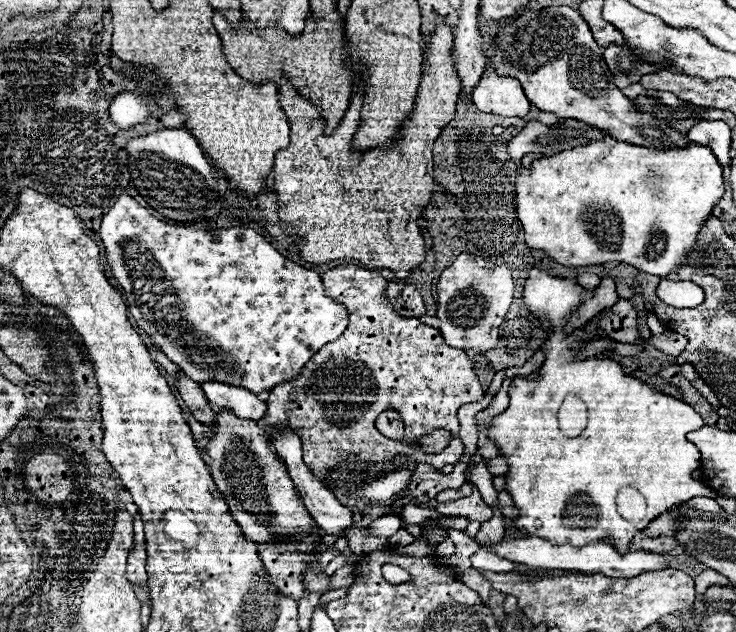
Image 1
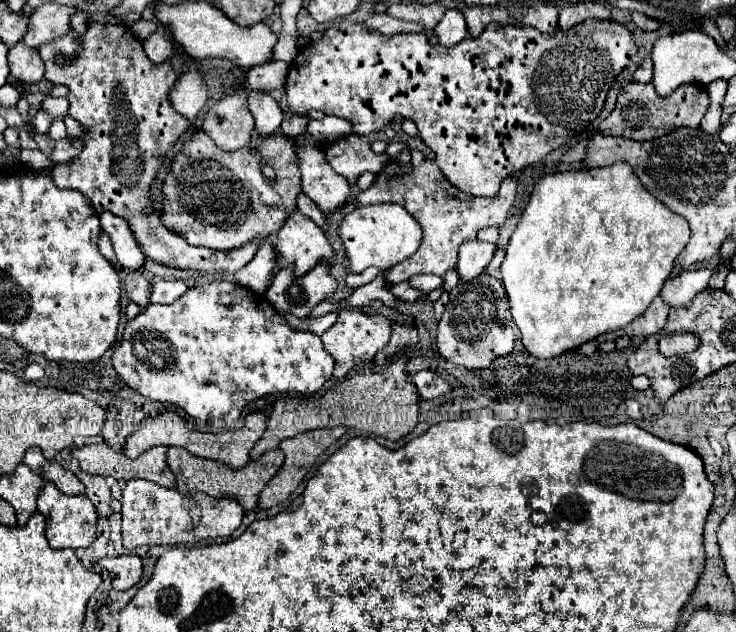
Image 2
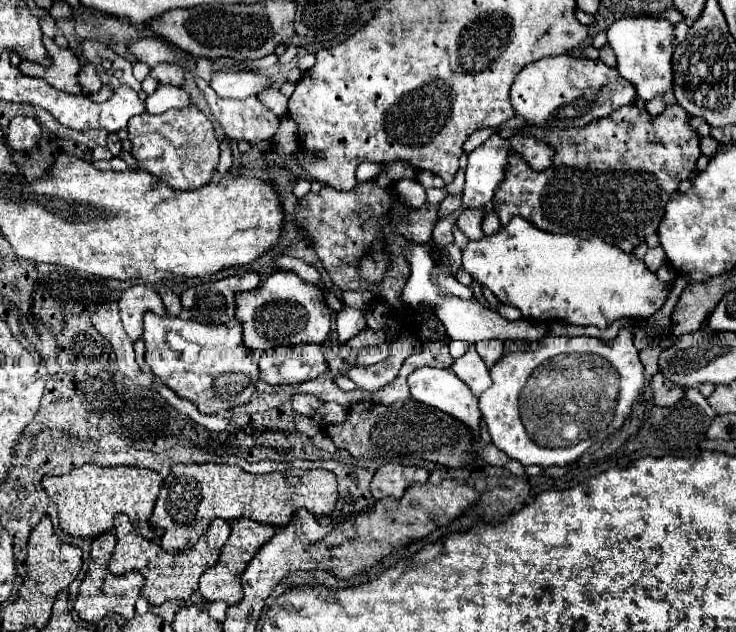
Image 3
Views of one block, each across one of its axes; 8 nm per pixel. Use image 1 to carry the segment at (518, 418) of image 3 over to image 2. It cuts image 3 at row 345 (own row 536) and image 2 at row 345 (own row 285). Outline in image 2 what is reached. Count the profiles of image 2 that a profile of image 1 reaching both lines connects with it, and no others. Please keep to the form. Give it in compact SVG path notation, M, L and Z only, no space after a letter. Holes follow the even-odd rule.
M624 162L606 168L556 172L540 178L510 236L506 258L500 266L512 320L522 332L522 344L536 358L552 358L600 334L628 326L660 294L688 238L690 228L686 218L674 214L646 192L632 168Z

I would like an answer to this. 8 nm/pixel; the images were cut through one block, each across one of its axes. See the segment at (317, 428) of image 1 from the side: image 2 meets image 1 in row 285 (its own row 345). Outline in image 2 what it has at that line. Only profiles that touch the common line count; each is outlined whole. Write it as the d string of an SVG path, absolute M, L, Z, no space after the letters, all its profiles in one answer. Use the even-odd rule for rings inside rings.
M342 310L336 324L322 334L324 348L336 360L334 376L344 378L354 366L372 362L374 356L390 342L390 332L392 332L390 320L384 318L382 314L362 314L358 310Z

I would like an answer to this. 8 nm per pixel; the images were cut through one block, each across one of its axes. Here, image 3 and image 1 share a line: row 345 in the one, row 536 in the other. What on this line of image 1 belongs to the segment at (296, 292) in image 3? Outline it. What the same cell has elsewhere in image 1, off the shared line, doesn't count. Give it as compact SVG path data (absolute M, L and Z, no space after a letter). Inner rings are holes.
M230 410L216 412L216 420L212 424L212 436L208 438L208 444L206 444L204 450L210 456L210 474L212 474L214 482L216 482L218 492L226 500L232 518L238 522L238 526L242 528L244 536L250 542L254 542L254 544L268 544L268 542L298 540L294 534L312 532L312 530L318 530L322 534L322 530L318 528L318 524L308 514L304 502L300 500L300 494L294 488L294 482L288 476L284 462L270 450L268 436L258 426L258 422L254 422L254 420L242 420L242 418L238 418Z

